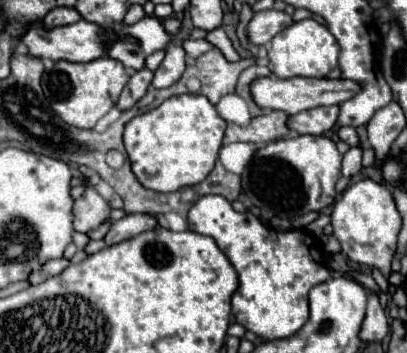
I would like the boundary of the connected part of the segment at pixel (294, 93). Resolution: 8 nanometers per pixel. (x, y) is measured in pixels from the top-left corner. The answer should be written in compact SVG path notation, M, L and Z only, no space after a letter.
M258 77L250 83L250 93L254 103L260 109L278 109L288 115L320 107L320 105L338 105L346 99L352 99L358 93L358 85L344 79L308 79L308 77L292 77L292 79L278 79L278 77Z

